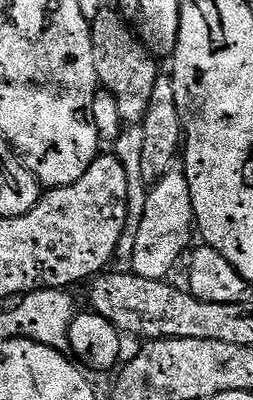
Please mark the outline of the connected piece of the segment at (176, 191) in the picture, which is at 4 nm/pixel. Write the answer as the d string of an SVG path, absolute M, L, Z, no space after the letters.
M173 166L149 189L146 208L143 209L135 236L134 252L130 268L136 277L165 281L180 256L189 249L191 234L194 234L195 218L190 200L189 182L183 169Z

